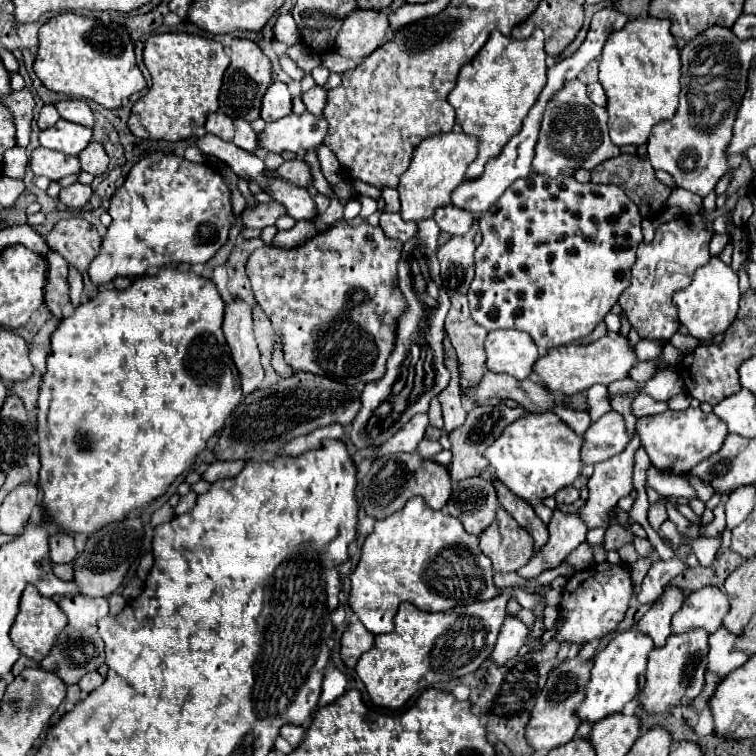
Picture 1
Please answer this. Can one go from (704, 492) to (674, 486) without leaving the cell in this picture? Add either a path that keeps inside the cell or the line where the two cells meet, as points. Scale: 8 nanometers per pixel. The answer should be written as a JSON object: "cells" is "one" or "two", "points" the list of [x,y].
{"cells":"two","points":[[683,476],[688,481],[688,483],[694,488],[694,491],[696,491],[696,496]]}

